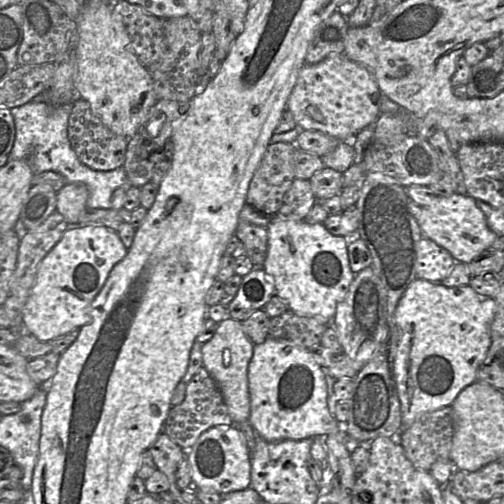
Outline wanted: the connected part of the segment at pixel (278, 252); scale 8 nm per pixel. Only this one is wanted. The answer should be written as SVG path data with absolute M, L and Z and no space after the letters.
M276 215L270 217L266 229L268 248L262 269L272 281L275 294L288 305L290 311L297 315L315 317L331 323L337 305L346 298L355 277L349 265L347 239L332 235L323 223L308 224L304 220L293 221Z

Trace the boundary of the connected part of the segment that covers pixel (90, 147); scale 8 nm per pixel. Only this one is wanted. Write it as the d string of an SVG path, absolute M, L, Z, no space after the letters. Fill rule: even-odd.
M90 107L71 112L68 120L68 138L78 159L93 170L110 171L122 167L125 162L128 139L111 131L93 114Z

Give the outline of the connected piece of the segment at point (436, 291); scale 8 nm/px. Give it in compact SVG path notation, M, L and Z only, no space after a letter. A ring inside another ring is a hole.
M419 278L409 284L398 302L391 327L391 365L401 406L402 429L423 413L451 406L464 388L477 381L477 369L492 344L490 326L496 309L494 298L478 294L469 285L447 287Z

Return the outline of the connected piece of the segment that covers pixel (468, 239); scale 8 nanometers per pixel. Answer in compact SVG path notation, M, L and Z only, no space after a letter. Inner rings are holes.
M454 193L435 198L429 206L422 207L417 221L424 237L445 248L457 263L469 263L485 250L491 248L497 235L489 228L486 217L468 194Z

